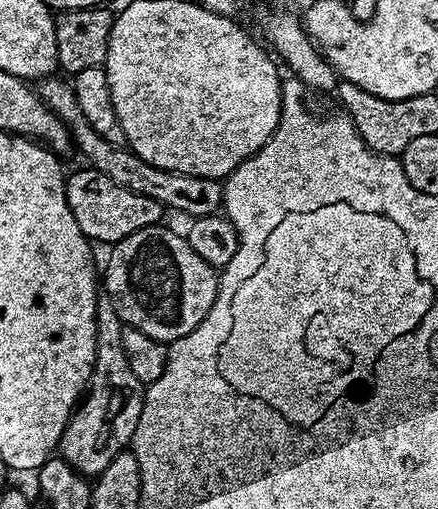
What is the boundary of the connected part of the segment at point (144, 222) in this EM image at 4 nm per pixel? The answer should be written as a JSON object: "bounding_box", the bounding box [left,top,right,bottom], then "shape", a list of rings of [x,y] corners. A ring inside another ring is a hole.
{"bounding_box":[66,169,164,245],"shape":[[[93,169],[85,170],[66,175],[66,196],[68,209],[72,209],[72,217],[76,217],[76,225],[80,225],[87,239],[95,244],[113,245],[140,229],[157,227],[163,222],[164,208],[152,201],[152,197],[124,189],[124,185],[116,185],[112,177],[104,177],[104,173]]]}

